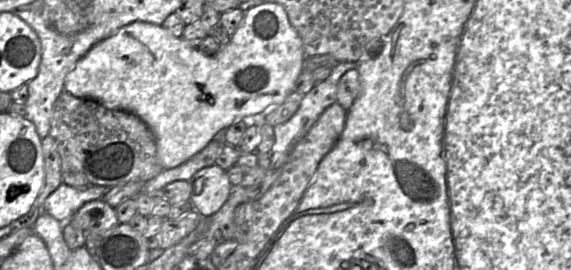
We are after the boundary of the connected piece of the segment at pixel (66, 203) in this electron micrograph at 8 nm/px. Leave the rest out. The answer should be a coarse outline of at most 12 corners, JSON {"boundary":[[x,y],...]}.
{"boundary":[[61,183],[45,199],[43,212],[62,224],[111,187]]}

